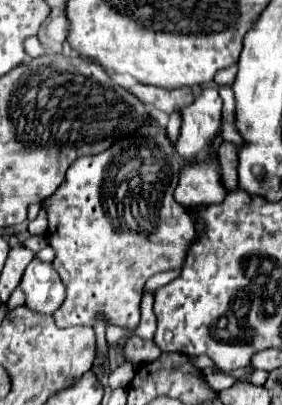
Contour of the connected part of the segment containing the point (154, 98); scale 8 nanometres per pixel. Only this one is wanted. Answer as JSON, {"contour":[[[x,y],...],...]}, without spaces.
{"contour":[[[134,85],[130,89],[146,107],[150,109],[160,109],[164,113],[174,113],[180,111],[182,107],[190,105],[194,101],[192,89],[182,87],[182,89],[162,89],[154,85]]]}

